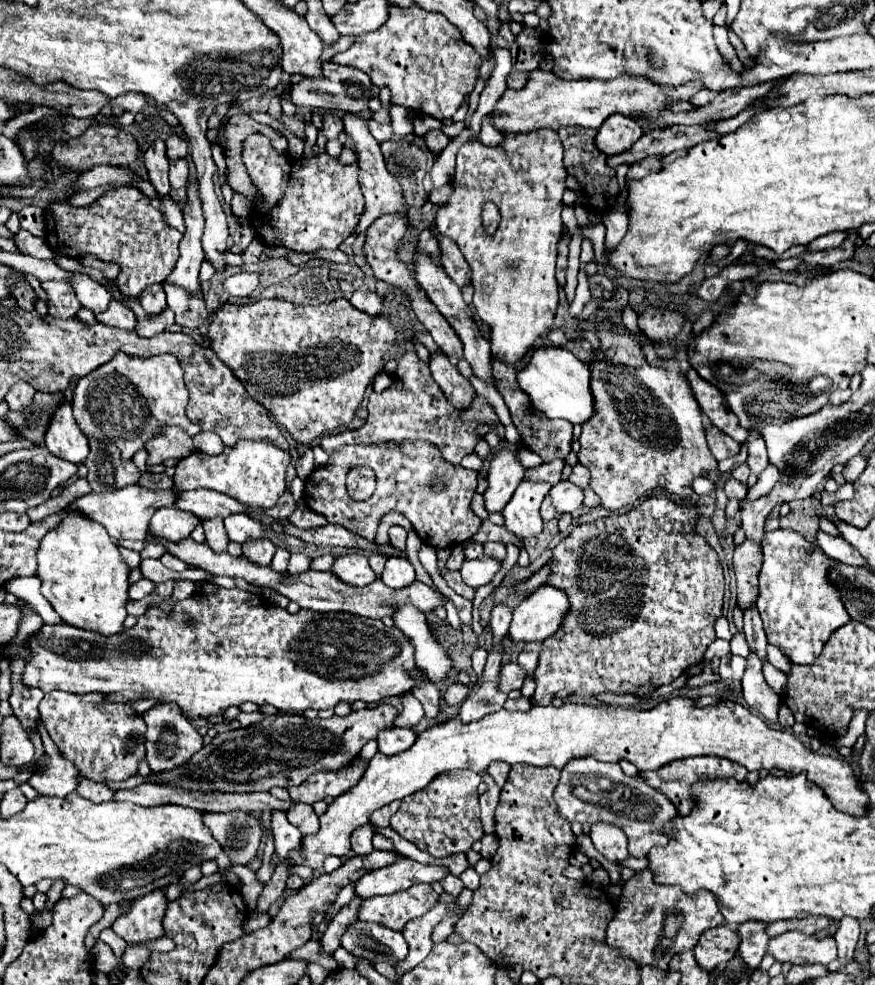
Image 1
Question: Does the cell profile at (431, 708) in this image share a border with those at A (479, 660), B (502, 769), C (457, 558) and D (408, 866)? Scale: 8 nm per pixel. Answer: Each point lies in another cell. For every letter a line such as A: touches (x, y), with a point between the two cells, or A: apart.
A: apart
B: apart
C: apart
D: apart

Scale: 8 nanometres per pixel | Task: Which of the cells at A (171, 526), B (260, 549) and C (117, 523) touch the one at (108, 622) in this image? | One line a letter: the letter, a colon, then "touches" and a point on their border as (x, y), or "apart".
A: apart
B: apart
C: touches (96, 522)

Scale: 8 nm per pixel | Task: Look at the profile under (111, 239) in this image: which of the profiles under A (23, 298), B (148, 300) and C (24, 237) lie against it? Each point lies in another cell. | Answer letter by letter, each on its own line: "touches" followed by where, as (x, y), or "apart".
A: apart
B: touches (150, 286)
C: touches (49, 247)

